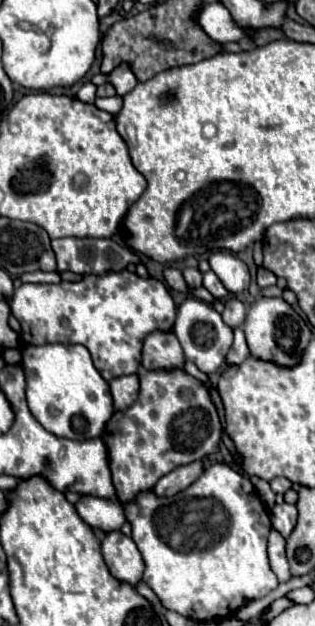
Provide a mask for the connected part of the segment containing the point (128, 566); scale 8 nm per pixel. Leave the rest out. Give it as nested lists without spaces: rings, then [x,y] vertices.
[[[120,530],[108,532],[102,540],[102,556],[114,578],[124,580],[132,586],[142,580],[144,562],[130,536],[124,536]]]

